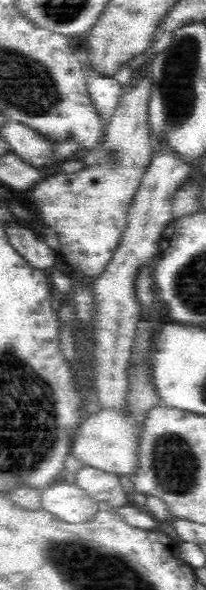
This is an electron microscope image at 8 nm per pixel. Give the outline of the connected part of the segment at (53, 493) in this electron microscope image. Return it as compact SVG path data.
M54 483L41 492L42 510L68 524L94 520L100 512L98 502L75 483Z

